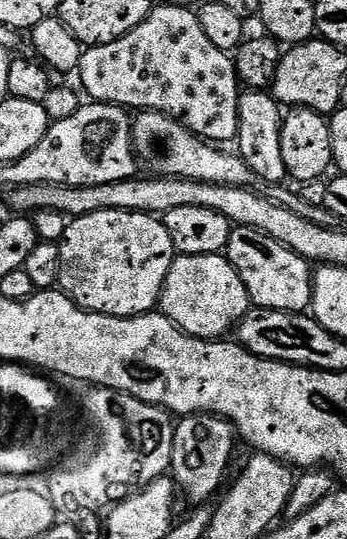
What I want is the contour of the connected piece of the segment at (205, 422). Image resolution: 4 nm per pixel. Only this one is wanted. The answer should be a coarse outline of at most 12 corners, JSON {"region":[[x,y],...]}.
{"region":[[220,416],[181,417],[170,459],[194,500],[221,489],[236,441]]}

